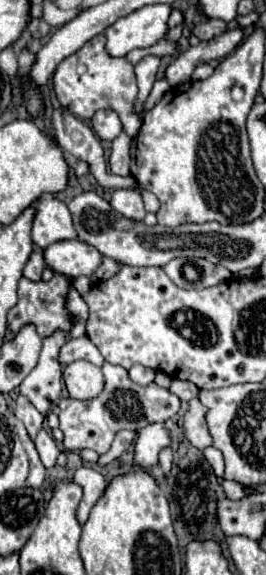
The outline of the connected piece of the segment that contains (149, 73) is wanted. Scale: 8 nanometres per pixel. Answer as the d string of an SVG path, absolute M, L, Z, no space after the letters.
M145 57L143 61L139 61L135 65L135 75L137 75L137 85L139 85L139 95L133 103L133 111L135 113L141 113L149 93L151 93L151 87L155 83L155 77L157 77L157 71L159 71L159 59L157 57Z

